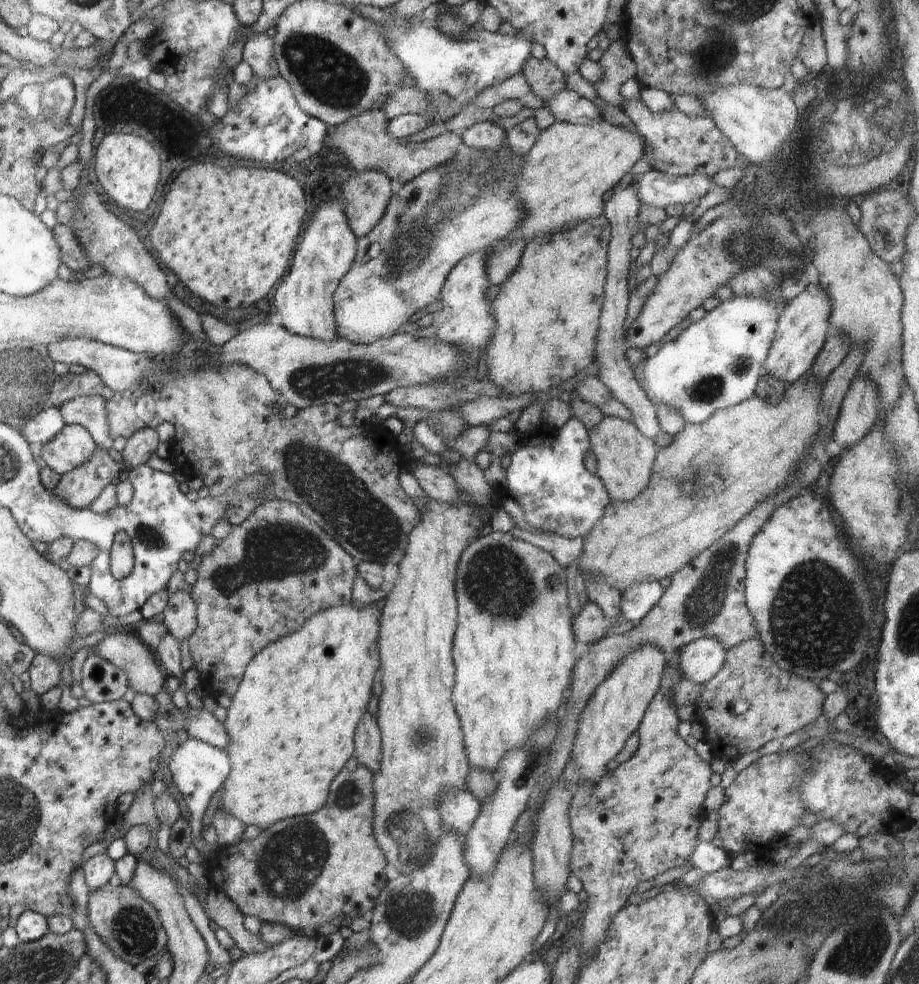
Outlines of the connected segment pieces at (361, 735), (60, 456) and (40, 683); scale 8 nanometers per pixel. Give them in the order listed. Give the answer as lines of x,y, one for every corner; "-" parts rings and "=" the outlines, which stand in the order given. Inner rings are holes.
366,710
355,728
355,751
358,764
366,766
372,772
378,772
382,756
381,730
377,718
372,717
=
66,425
60,434
42,445
40,456
59,475
68,474
88,462
98,448
92,435
82,425
=
38,653
31,662
29,672
31,690
34,690
37,695
61,685
61,665
47,654

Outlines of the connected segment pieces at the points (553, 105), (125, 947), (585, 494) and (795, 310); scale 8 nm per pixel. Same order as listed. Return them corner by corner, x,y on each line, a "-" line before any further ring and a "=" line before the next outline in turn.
566,88
545,101
545,106
556,121
566,121
575,125
585,125
594,119
603,118
599,108
591,100
=
106,883
90,892
88,901
89,926
97,932
110,950
127,963
136,966
146,958
153,958
167,946
167,936
158,911
136,889
128,885
=
572,417
559,428
556,441
549,446
527,446
530,433
523,436
521,448
511,453
510,465
506,472
508,498
499,500
501,507
524,530
543,530
566,538
583,537
601,519
605,506
612,500
604,483
584,467
584,454
590,450
589,432
578,417
=
820,284
808,285
798,296
786,302
782,314
777,320
776,332
770,345
770,352
763,364
763,374
778,376
778,379
788,385
794,384
804,374
810,372
816,357
823,349
826,337
832,332
831,322
829,321
830,315
831,298

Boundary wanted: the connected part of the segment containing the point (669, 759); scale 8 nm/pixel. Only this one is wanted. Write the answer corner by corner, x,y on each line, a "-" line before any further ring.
676,652
668,661
661,687
650,701
644,718
637,729
639,745
630,760
620,763
617,768
606,772
598,784
577,786
569,806
570,826
573,832
573,849
569,867
572,874
580,879
584,892
588,896
588,906
584,912
581,926
581,966
596,952
604,940
606,931
611,925
613,916
626,907
626,900
639,882
656,878
658,874
680,868
690,862
696,845
700,842
698,829
705,820
702,806
706,793
711,789
710,764
700,759
698,753
691,748
678,734
680,720
675,707
671,703
672,685
682,679

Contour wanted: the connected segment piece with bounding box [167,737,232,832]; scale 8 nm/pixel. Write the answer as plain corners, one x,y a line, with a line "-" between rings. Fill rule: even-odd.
188,737
183,743
169,750
169,755
170,760
167,766
171,774
169,780
176,785
184,797
187,808
192,812
191,827
196,832
203,830
202,817
208,804
210,804
210,799
224,787
225,780
229,778
232,772
232,761
229,759
229,753
210,743

